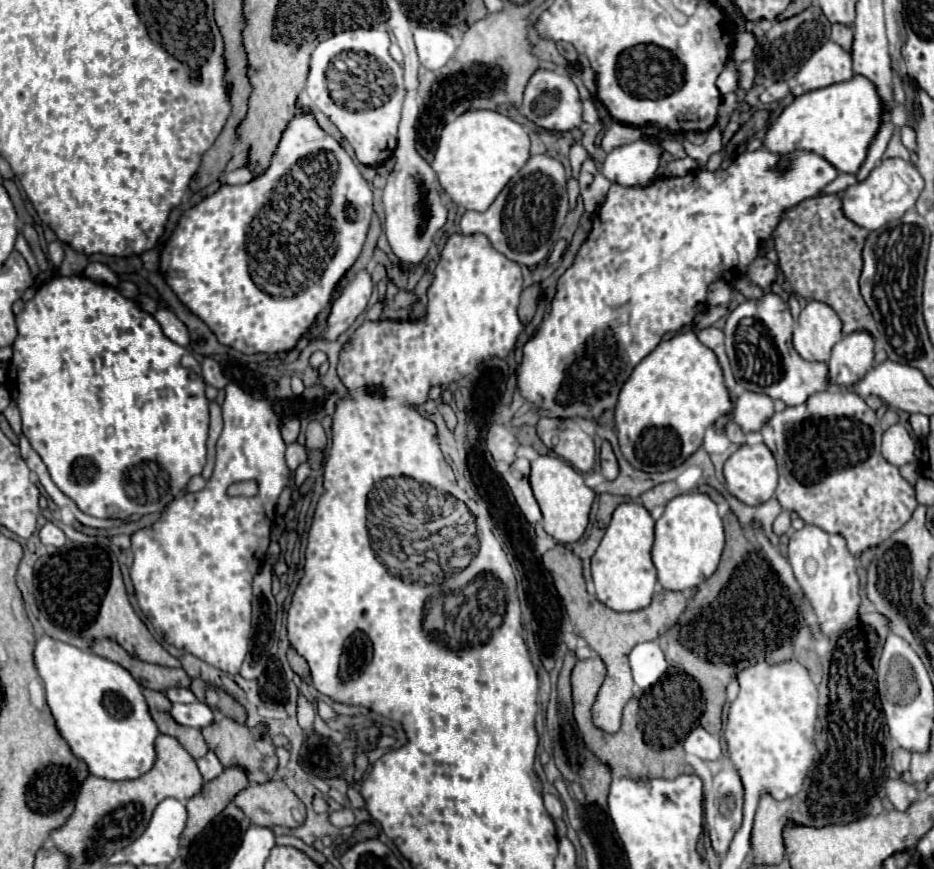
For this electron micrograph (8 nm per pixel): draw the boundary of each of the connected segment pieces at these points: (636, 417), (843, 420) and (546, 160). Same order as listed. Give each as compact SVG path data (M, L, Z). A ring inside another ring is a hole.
M695 332L677 334L671 340L663 340L629 376L619 392L615 406L615 426L619 448L625 460L643 472L665 472L673 466L681 466L703 442L703 434L715 424L719 416L733 410L729 390L723 384L723 372L713 350L699 342Z
M825 390L813 394L801 406L775 412L761 434L779 466L779 486L775 492L779 504L789 512L797 512L805 524L815 524L825 532L841 534L855 556L885 542L917 508L915 488L901 476L899 468L889 464L881 454L883 430L875 412L855 392Z
M547 154L531 156L485 212L463 214L459 224L461 234L485 234L497 252L505 254L519 266L541 264L547 260L555 242L559 240L559 228L563 226L569 212L565 184L565 170L559 160Z

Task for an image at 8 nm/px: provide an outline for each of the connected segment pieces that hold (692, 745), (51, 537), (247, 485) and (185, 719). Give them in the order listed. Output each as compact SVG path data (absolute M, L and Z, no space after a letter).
M695 728L685 738L685 752L701 760L719 760L723 756L719 736L709 734L703 728Z
M47 522L41 530L39 530L39 536L41 536L41 542L47 544L47 546L63 546L67 536L65 532L55 524L55 522Z
M237 482L231 484L227 490L229 496L255 496L257 494L257 484L255 482Z
M193 702L193 704L173 704L171 716L191 728L205 728L213 724L213 710L205 702Z

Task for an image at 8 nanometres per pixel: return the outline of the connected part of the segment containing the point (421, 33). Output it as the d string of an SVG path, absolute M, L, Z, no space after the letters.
M417 28L413 32L417 54L421 64L427 70L439 70L443 68L449 58L455 54L455 40L443 32L443 30L429 30L429 28Z

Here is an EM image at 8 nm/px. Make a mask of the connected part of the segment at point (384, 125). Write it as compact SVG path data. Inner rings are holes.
M359 28L359 30L339 32L331 38L323 40L311 56L311 72L309 72L309 78L307 78L305 94L313 102L313 106L317 110L321 110L339 128L339 132L345 136L345 140L353 146L355 156L361 164L379 166L393 156L393 150L397 146L397 126L399 126L401 102L403 102L403 86L399 86L399 78L395 78L395 76L399 76L397 74L399 70L401 68L397 66L397 62L389 56L389 36L387 36L387 32L385 30L375 30L375 28L371 28L371 30ZM355 70L371 70L371 72L379 70L379 72L385 72L385 76L379 78L379 76L363 74L363 72L361 72L361 76L357 76Z

